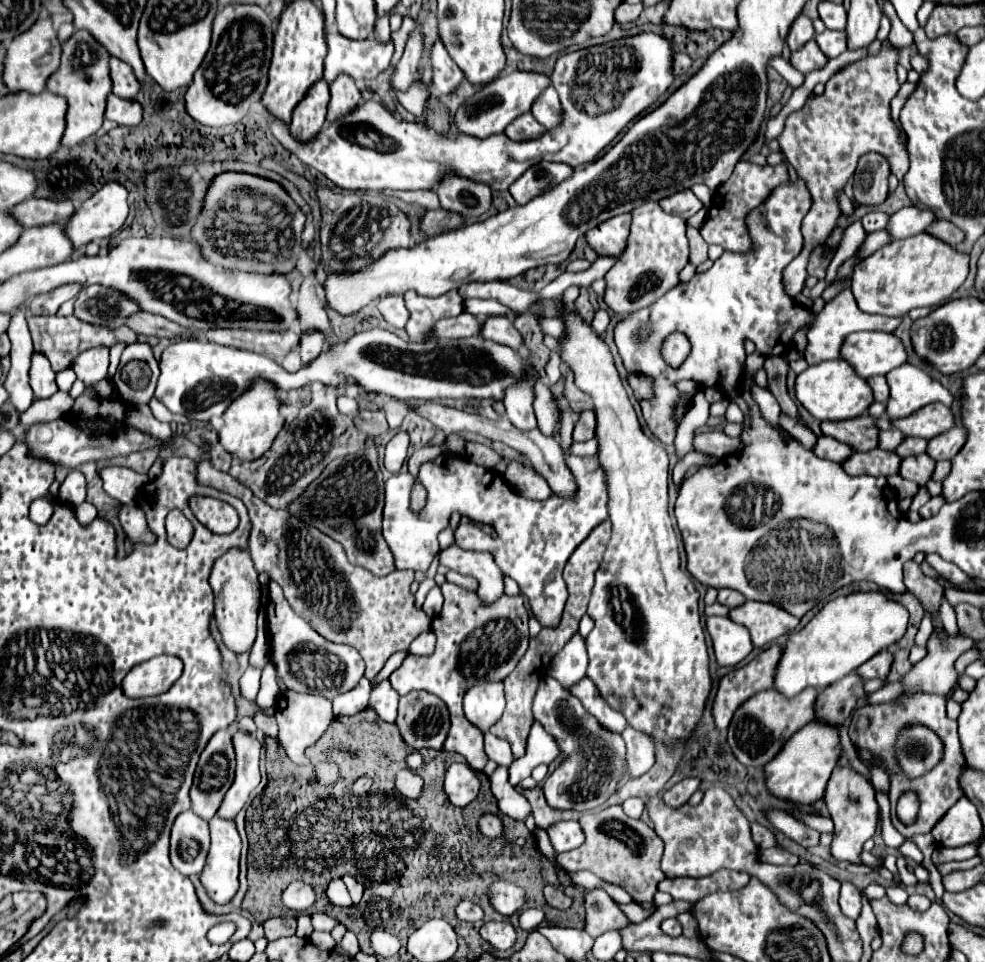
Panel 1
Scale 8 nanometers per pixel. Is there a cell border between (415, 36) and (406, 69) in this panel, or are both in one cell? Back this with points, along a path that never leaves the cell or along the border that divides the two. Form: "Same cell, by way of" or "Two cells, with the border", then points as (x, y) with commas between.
Same cell, by way of (413, 55)

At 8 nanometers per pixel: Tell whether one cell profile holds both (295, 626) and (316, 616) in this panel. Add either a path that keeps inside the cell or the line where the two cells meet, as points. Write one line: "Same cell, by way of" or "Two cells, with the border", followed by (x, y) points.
Two cells, with the border (268, 582), (276, 582), (280, 585), (284, 597), (294, 610), (294, 613), (305, 619), (314, 631), (317, 631), (332, 643), (351, 645), (358, 652)

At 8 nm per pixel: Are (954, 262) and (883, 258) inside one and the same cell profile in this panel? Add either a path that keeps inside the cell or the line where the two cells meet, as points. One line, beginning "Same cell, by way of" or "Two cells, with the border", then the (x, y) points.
Same cell, by way of (918, 284)

